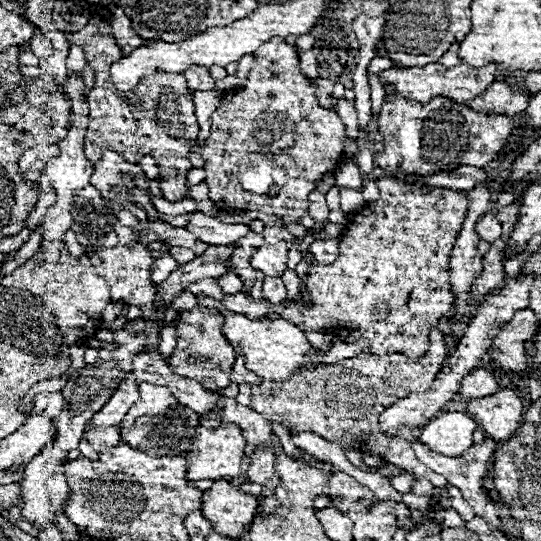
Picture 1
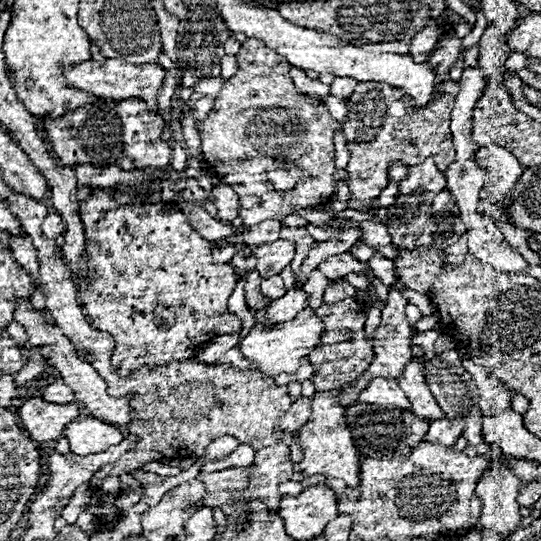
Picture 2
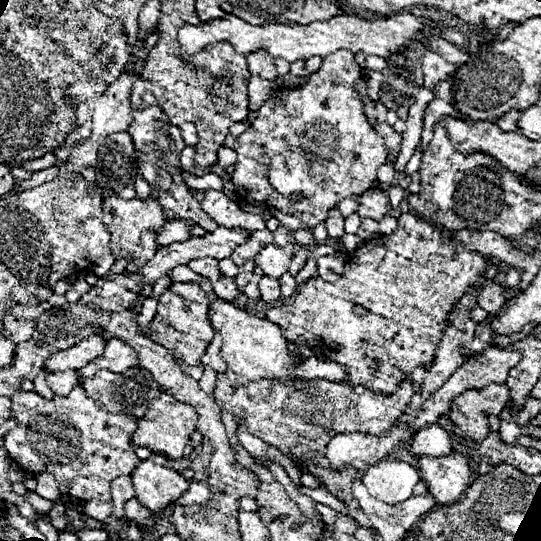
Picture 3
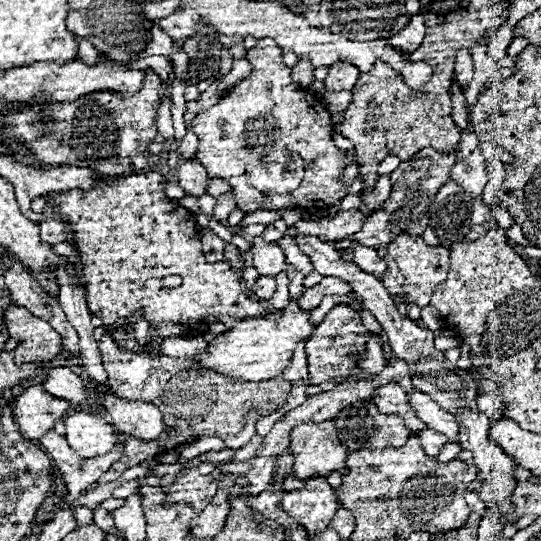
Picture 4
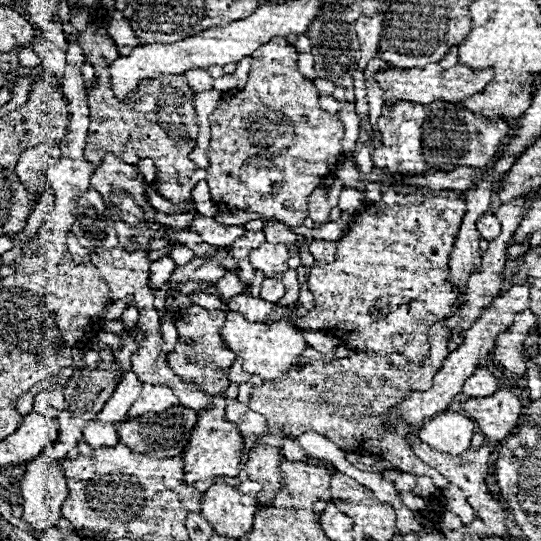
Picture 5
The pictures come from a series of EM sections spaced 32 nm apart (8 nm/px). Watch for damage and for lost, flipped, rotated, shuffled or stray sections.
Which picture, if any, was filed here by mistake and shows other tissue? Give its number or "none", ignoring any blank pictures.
none

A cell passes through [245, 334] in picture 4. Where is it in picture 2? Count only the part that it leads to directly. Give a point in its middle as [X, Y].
[277, 350]

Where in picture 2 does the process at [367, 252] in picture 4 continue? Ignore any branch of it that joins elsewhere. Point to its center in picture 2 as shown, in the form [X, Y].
[382, 268]

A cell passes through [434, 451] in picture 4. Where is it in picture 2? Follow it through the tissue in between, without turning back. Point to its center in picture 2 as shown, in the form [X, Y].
[445, 432]

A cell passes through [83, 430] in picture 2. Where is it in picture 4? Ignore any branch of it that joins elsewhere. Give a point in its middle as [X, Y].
[90, 436]

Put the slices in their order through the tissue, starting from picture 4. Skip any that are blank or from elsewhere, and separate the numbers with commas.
4, 3, 1, 5, 2

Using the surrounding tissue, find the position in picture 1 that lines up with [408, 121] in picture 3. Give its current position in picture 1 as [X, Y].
[356, 86]

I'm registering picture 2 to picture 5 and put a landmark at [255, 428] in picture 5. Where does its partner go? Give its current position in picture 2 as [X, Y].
[283, 428]

